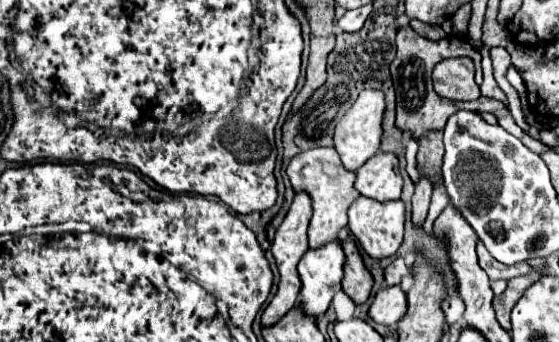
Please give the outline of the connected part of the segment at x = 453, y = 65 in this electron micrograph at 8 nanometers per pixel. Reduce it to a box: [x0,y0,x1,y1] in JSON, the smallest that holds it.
[433,57,481,101]

